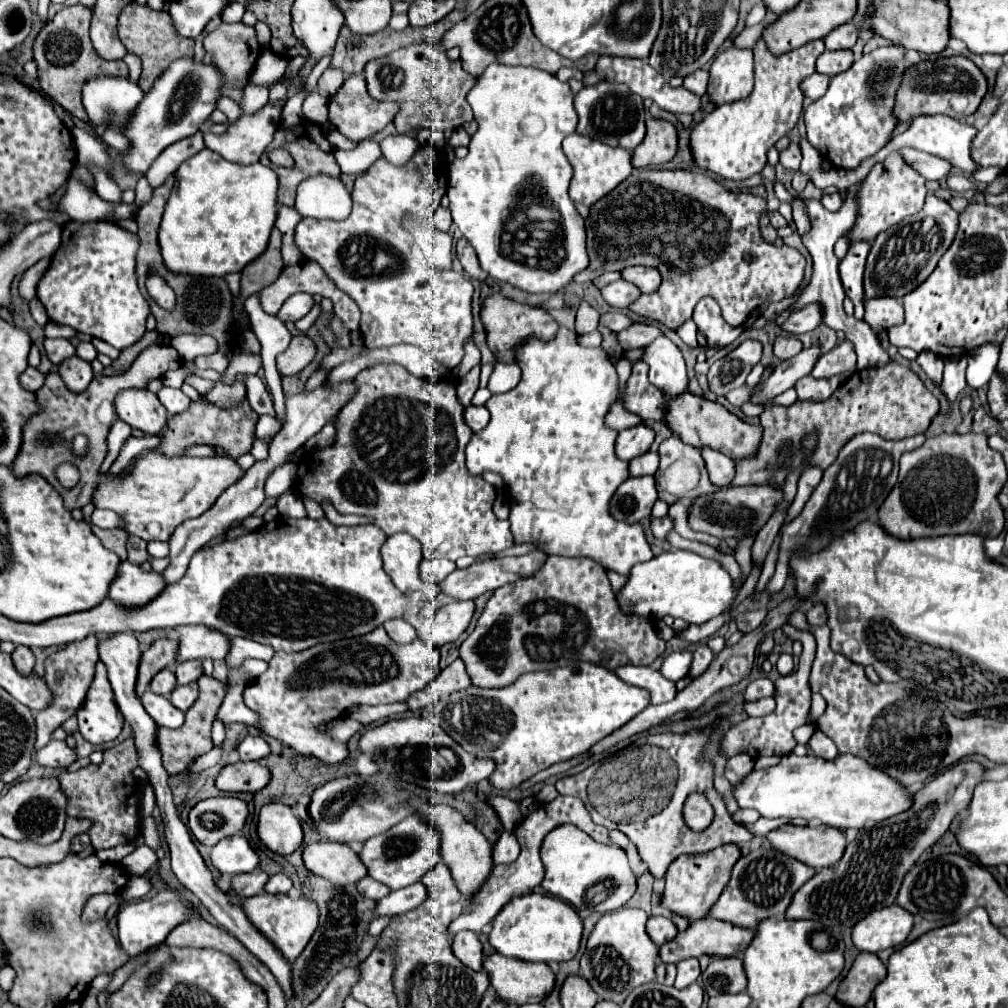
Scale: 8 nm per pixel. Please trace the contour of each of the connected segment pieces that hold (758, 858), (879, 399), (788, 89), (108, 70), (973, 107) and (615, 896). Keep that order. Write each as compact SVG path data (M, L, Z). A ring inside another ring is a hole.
M766 847L752 849L750 853L742 855L740 861L734 865L730 883L722 891L714 909L710 911L710 917L730 921L732 925L748 927L748 929L754 929L756 923L760 923L760 919L784 917L792 901L792 895L798 891L798 887L802 887L808 879L812 879L814 873L816 869L800 863L798 859L786 857L776 849L766 849ZM738 879L740 879L740 887L738 887Z
M892 361L892 363L888 363L888 367L874 367L874 369L862 369L862 371L856 371L856 373L852 373L852 375L850 375L850 377L848 377L848 379L846 379L846 381L844 381L844 383L842 383L842 385L840 385L840 387L838 387L838 389L836 389L834 393L832 393L832 397L828 397L828 399L824 399L824 401L796 401L796 403L794 403L792 407L782 407L782 405L768 405L768 407L766 407L764 411L762 411L762 415L760 415L760 423L762 423L762 429L764 429L764 433L762 433L762 441L760 441L760 447L758 447L758 451L756 451L756 455L754 455L754 457L750 457L750 459L740 459L740 461L736 461L736 485L762 485L762 483L768 483L768 481L772 481L772 483L778 483L778 485L782 485L782 483L784 483L784 477L786 477L786 473L788 473L788 469L790 469L790 467L792 467L792 469L796 469L796 467L800 465L800 461L802 461L802 453L800 453L800 441L802 441L802 437L804 437L806 433L810 433L812 429L818 429L818 437L820 437L820 439L818 439L818 447L816 447L816 451L814 451L814 457L812 457L812 461L810 461L810 465L818 465L818 467L822 467L822 469L826 469L828 465L832 465L832 463L834 463L834 459L836 459L836 455L838 455L838 451L840 451L840 447L842 447L842 445L844 445L844 443L846 443L846 441L848 441L850 437L854 437L854 435L858 435L858 433L864 433L864 431L870 431L870 433L876 433L876 435L880 435L880 437L884 437L884 439L906 439L906 437L912 437L912 435L918 435L918 433L924 433L924 431L926 431L926 429L930 427L930 423L932 423L932 419L934 419L934 417L938 415L938 411L940 411L940 403L938 403L938 399L936 399L936 397L934 397L934 395L932 395L932 393L930 393L930 391L926 389L926 387L924 387L924 383L922 383L922 379L920 379L920 377L918 377L918 375L916 375L916 373L914 373L912 369L908 369L908 367L904 367L904 365L900 365L900 363L896 363L896 361ZM784 443L786 443L786 445L792 445L792 449L796 451L796 455L794 455L794 459L792 459L792 463L790 463L790 467L786 467L786 469L776 469L776 463L778 463L778 453L776 453L776 451L778 451L780 447L784 447Z
M764 39L754 45L754 69L756 81L754 91L736 103L718 105L712 113L694 125L690 143L696 165L722 175L732 181L746 181L748 177L762 171L766 165L766 151L784 137L792 127L796 127L802 115L804 95L800 91L800 81L816 71L816 59L824 53L824 43L806 43L800 49L774 55Z
M84 5L62 7L62 11L58 11L56 17L42 27L32 47L34 61L38 65L40 89L84 123L88 123L88 115L82 105L82 85L88 83L88 79L94 79L96 75L126 77L124 61L104 61L96 55L90 43L90 21L92 9Z
M940 57L936 61L922 61L904 75L904 83L896 95L896 117L900 121L916 115L948 115L964 119L974 115L988 91L984 73L968 57Z
M576 825L556 827L544 839L542 861L546 867L546 877L542 881L544 891L570 903L576 909L608 913L626 905L636 891L636 877L630 869L626 853L614 845L596 843Z

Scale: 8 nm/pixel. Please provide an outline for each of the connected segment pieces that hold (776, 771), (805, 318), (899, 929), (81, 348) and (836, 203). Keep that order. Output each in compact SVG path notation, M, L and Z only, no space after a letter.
M794 753L782 757L782 761L774 767L762 769L762 771L752 771L744 783L740 783L734 789L736 801L740 807L750 807L756 809L762 817L768 819L776 819L776 817L802 817L806 819L810 825L830 825L836 829L862 829L868 823L876 823L876 821L884 821L892 815L904 813L908 807L912 807L912 793L908 793L908 789L900 783L896 783L896 779L884 775L884 771L864 763L864 759L856 757L856 755L838 755L834 761L826 761L814 755L806 755L806 757L798 757Z
M808 303L808 305L804 305L802 309L798 309L790 315L790 319L782 325L782 329L786 333L800 335L800 333L816 329L822 323L822 317L824 315L822 315L822 309L820 309L820 303Z
M890 905L866 915L854 929L852 941L860 951L878 953L902 945L914 927L914 917L900 905Z
M78 343L78 347L76 347L76 355L82 357L82 359L86 359L86 361L94 361L96 355L98 355L98 351L94 349L92 343Z
M832 193L832 195L824 195L822 197L822 205L828 209L828 211L838 211L844 203L844 197L840 193Z

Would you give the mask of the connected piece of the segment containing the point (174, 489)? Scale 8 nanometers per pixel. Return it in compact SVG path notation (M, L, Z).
M154 451L140 455L132 473L126 479L114 477L106 481L100 477L100 485L94 493L94 505L100 509L112 509L122 517L122 529L142 537L144 541L168 541L172 531L186 519L200 517L208 511L222 491L244 477L240 465L230 457L166 457Z

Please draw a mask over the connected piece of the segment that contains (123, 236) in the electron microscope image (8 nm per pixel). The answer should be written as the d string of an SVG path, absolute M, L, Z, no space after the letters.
M110 221L67 222L62 227L61 243L52 257L54 261L38 283L38 299L46 307L48 317L56 323L76 329L78 333L86 333L96 339L102 339L120 351L136 343L136 339L144 335L146 317L150 315L150 305L146 299L142 301L142 293L138 289L136 273L134 273L138 245L140 241L134 233L128 233L126 229Z

